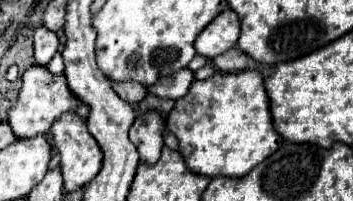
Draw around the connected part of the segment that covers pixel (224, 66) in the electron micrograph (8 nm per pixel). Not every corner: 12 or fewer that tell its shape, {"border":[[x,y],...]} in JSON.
{"border":[[240,48],[212,58],[220,72],[248,68],[248,56]]}

